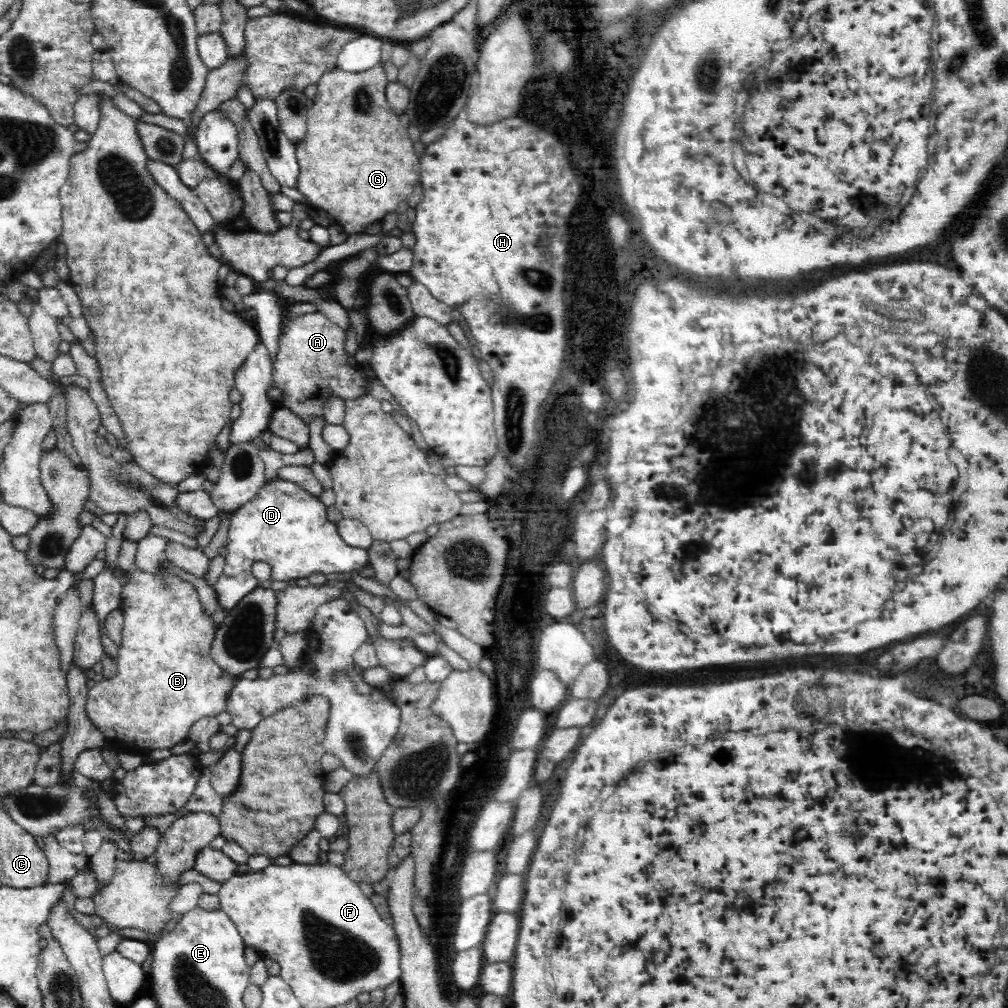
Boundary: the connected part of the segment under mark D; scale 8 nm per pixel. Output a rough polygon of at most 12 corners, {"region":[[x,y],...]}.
{"region":[[277,476],[231,512],[214,585],[226,614],[259,587],[360,572],[326,507]]}

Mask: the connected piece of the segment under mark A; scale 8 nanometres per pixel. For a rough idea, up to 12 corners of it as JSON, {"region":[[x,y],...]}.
{"region":[[318,310],[281,324],[277,407],[307,425],[368,394],[346,332]]}

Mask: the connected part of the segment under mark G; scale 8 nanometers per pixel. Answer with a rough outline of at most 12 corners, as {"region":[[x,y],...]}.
{"region":[[383,64],[321,77],[296,189],[366,234],[420,181]]}

